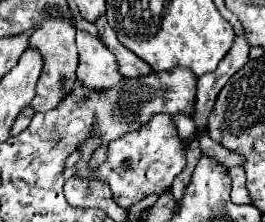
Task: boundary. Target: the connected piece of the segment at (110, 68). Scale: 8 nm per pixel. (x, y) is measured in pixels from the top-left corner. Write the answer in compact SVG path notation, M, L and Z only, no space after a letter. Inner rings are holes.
M78 30L76 46L80 54L80 66L76 74L84 86L90 86L94 90L106 90L122 80L116 70L114 54L102 44L98 36Z

